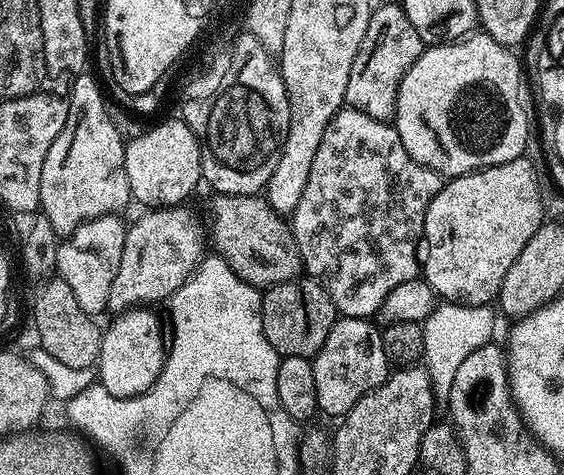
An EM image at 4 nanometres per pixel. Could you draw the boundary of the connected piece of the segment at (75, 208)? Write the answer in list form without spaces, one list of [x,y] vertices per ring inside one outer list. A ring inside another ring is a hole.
[[[86,71],[78,73],[69,92],[69,114],[63,131],[43,159],[43,179],[39,179],[40,212],[51,219],[58,235],[68,235],[85,221],[120,214],[131,205],[127,183],[125,146],[127,142],[115,131],[104,110],[106,94],[101,94],[97,81]]]

